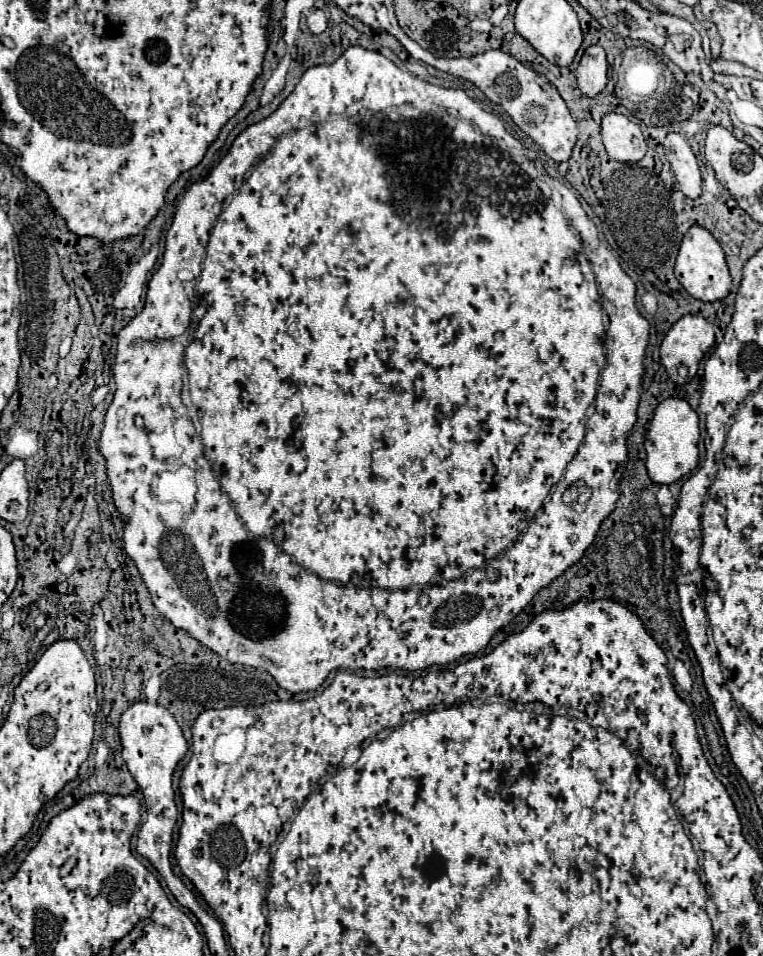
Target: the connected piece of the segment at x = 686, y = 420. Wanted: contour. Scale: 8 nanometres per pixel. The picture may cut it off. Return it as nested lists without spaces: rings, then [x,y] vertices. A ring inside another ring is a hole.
[[[669,397],[661,401],[655,409],[651,419],[647,437],[645,437],[645,451],[647,451],[647,473],[659,485],[671,485],[679,481],[683,475],[691,473],[699,465],[699,417],[689,407],[685,399]]]

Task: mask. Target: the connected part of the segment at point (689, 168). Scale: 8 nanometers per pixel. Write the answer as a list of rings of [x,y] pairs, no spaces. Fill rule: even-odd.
[[[669,133],[665,143],[665,157],[671,163],[671,171],[687,197],[701,195],[701,169],[687,143],[679,133]]]

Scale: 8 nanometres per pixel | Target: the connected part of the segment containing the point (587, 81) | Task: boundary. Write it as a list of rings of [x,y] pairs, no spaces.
[[[591,45],[585,49],[577,67],[579,91],[587,97],[595,97],[607,85],[607,57],[603,47]]]

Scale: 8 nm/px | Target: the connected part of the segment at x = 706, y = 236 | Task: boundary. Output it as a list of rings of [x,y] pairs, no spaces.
[[[693,225],[681,245],[679,245],[679,253],[677,253],[677,263],[675,263],[675,277],[679,279],[679,283],[687,289],[687,293],[699,301],[717,301],[727,297],[727,293],[731,291],[731,275],[725,263],[725,253],[721,249],[721,245],[715,241],[715,237],[701,225]]]

